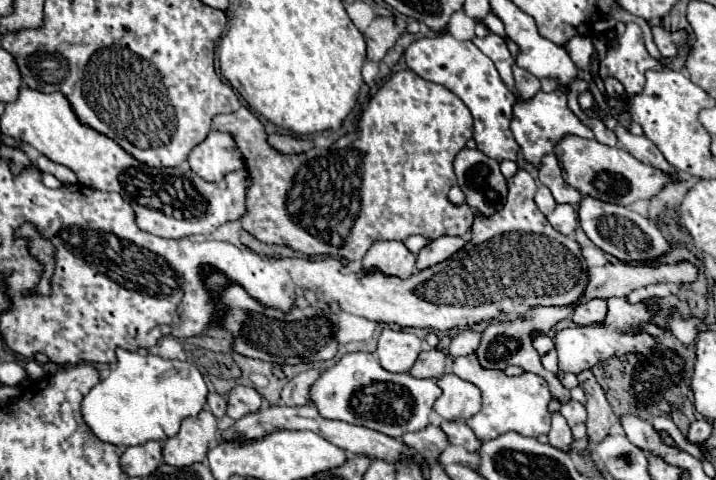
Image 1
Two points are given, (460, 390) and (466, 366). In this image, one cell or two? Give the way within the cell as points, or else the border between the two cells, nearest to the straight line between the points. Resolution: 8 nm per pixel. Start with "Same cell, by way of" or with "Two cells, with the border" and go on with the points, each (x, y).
Two cells, with the border (450, 370), (457, 377), (476, 385), (482, 393), (481, 410), (476, 415), (473, 415), (473, 417), (468, 418), (466, 422)

